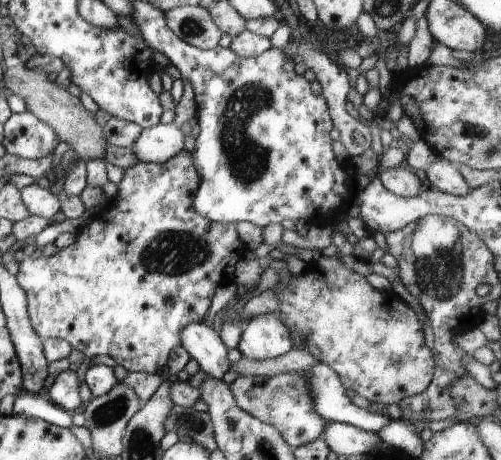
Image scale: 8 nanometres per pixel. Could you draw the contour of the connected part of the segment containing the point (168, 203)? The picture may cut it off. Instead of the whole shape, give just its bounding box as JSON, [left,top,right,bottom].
[16,149,245,374]

